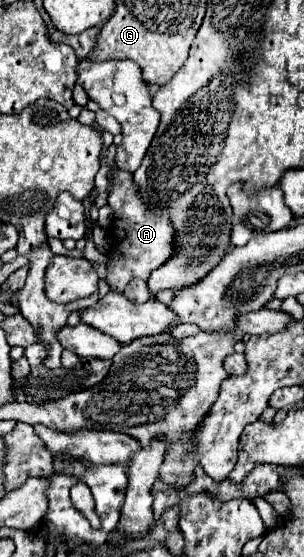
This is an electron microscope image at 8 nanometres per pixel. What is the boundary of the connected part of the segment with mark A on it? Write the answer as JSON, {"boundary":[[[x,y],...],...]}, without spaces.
{"boundary":[[[109,170],[107,180],[111,182],[109,206],[113,210],[113,228],[119,228],[117,246],[111,252],[111,262],[107,266],[107,284],[113,290],[125,290],[131,278],[147,280],[153,270],[157,270],[169,256],[175,252],[175,228],[171,226],[169,214],[153,214],[145,210],[143,198],[139,194],[137,184],[133,182],[133,174],[125,170]]]}

